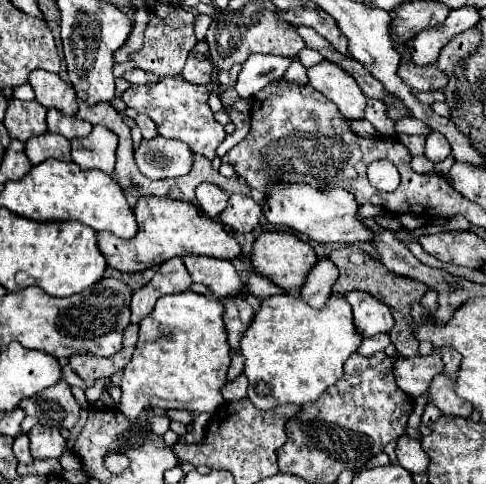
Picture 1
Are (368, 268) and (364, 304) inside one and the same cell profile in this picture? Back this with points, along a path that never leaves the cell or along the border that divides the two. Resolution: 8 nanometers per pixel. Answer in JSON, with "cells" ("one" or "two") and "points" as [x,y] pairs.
{"cells":"two","points":[[344,296],[351,291],[364,291],[373,295],[381,303],[386,303],[391,308],[391,313],[395,320],[394,327],[388,333]]}

